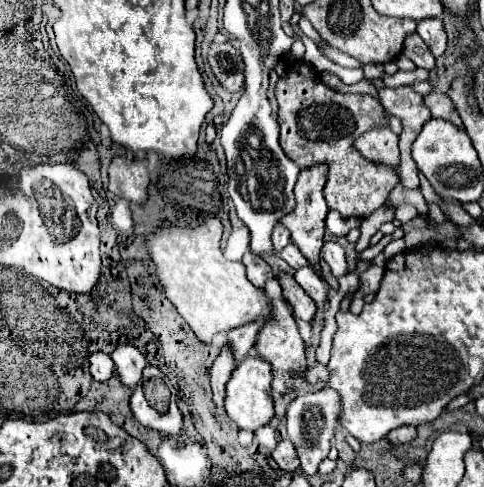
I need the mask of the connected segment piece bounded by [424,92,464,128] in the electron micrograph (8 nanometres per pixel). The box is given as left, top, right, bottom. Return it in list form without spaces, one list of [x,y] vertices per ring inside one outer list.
[[[432,92],[432,94],[424,96],[424,102],[426,102],[426,106],[430,108],[432,118],[442,118],[442,120],[452,122],[452,124],[458,126],[458,128],[464,128],[460,116],[458,116],[458,112],[456,112],[456,108],[454,108],[454,104],[452,104],[452,100],[450,100],[446,94],[436,94],[436,92]]]

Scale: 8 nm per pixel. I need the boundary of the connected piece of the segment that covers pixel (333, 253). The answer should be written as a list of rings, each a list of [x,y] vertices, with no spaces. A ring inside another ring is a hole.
[[[328,240],[324,244],[324,248],[322,248],[322,258],[326,260],[326,264],[330,266],[330,270],[332,270],[332,274],[336,278],[346,274],[346,258],[344,258],[344,250],[342,250],[342,246],[338,242]]]

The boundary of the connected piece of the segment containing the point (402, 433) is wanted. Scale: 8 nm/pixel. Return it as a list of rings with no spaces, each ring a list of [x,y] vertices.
[[[402,426],[402,428],[396,428],[394,432],[390,432],[386,438],[388,438],[388,442],[390,442],[392,446],[412,442],[412,440],[416,438],[416,428],[414,428],[414,426]]]

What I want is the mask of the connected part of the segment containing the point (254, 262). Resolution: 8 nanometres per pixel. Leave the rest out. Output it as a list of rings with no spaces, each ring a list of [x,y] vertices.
[[[246,252],[244,258],[242,258],[242,262],[244,262],[244,266],[246,266],[248,280],[250,280],[256,288],[264,288],[264,284],[266,284],[270,278],[274,278],[272,268],[270,268],[262,258],[258,258],[256,254]]]

